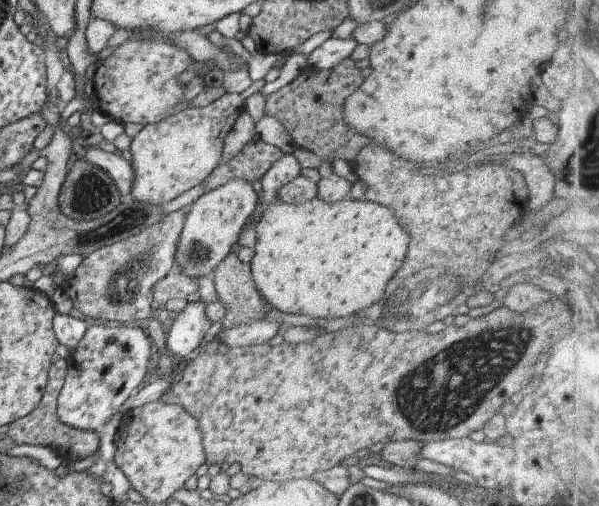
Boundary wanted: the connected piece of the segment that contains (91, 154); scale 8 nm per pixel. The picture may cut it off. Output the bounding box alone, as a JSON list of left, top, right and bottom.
[83,140,133,195]

